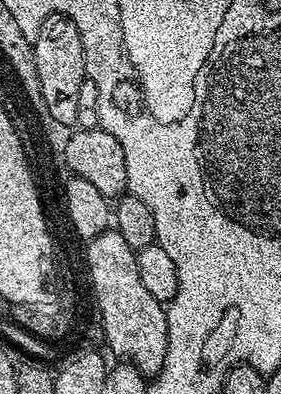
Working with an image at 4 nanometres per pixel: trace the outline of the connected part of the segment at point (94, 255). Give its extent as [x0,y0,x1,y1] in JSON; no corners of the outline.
[86,227,168,373]

